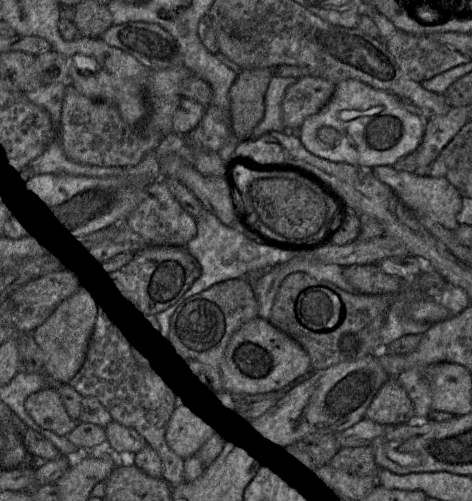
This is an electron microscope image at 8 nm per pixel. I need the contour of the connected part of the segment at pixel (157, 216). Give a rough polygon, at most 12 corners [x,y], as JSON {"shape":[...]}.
{"shape":[[163,179],[125,221],[152,245],[186,247],[195,218]]}

